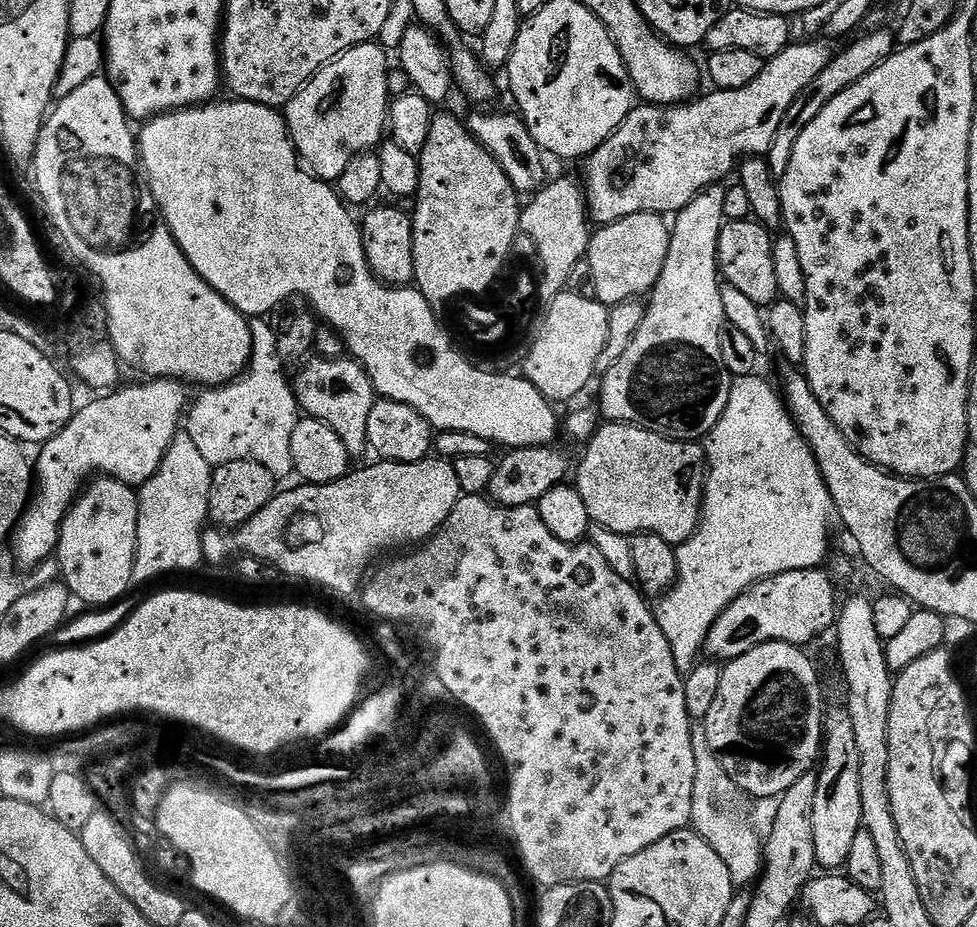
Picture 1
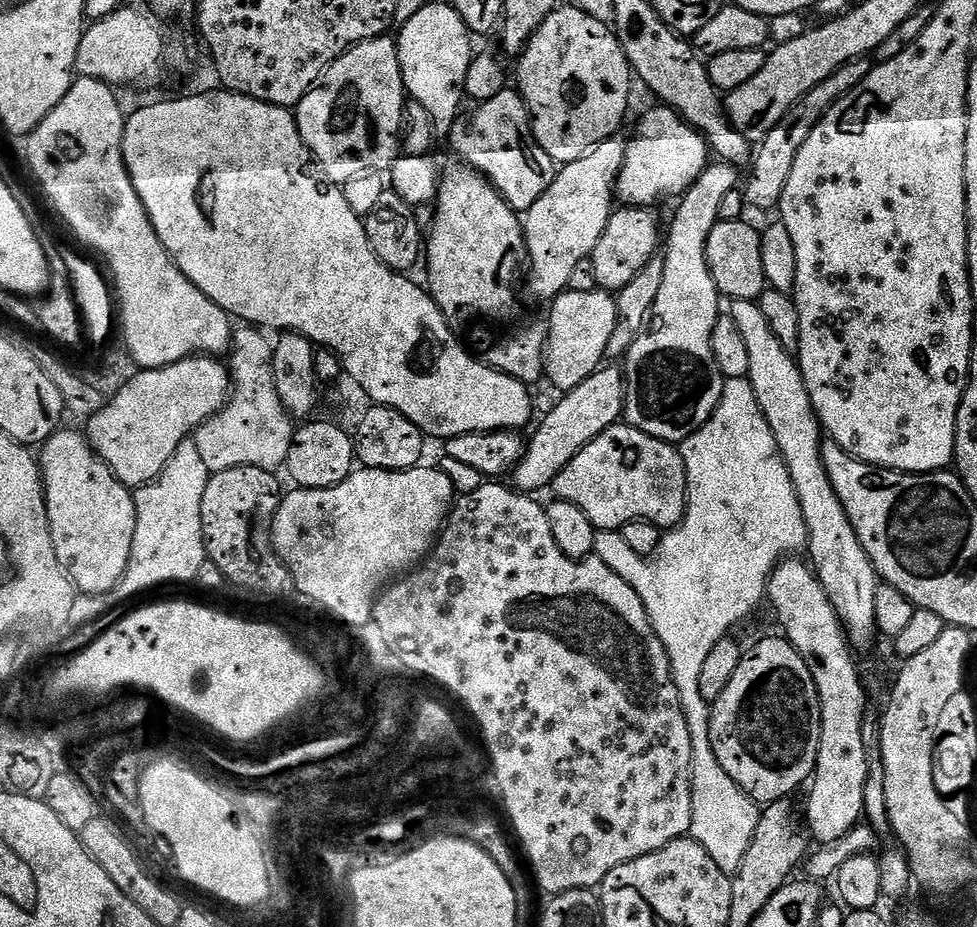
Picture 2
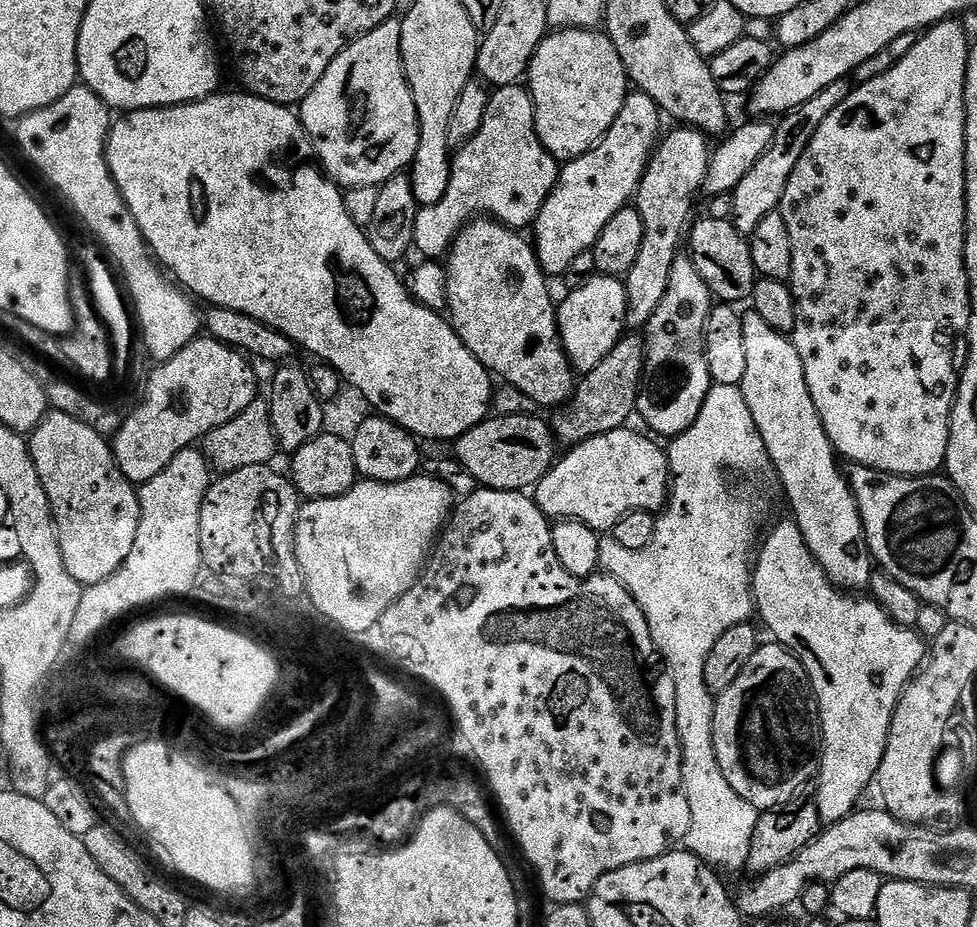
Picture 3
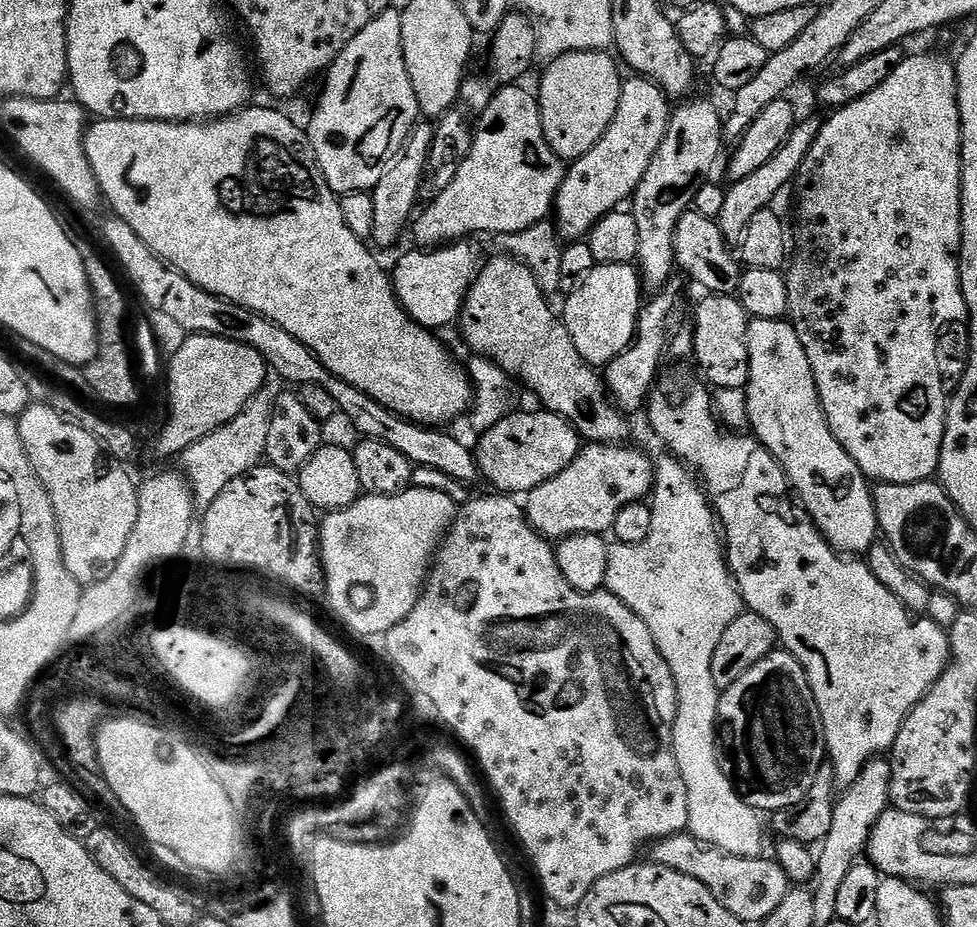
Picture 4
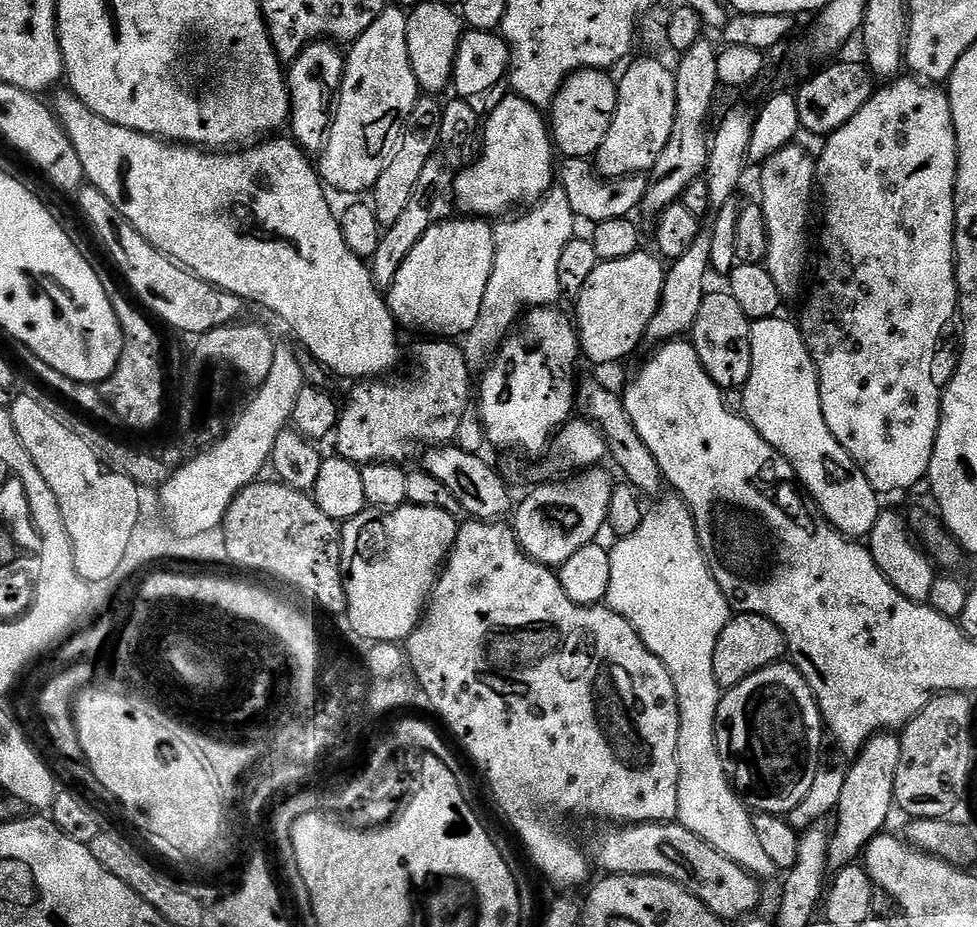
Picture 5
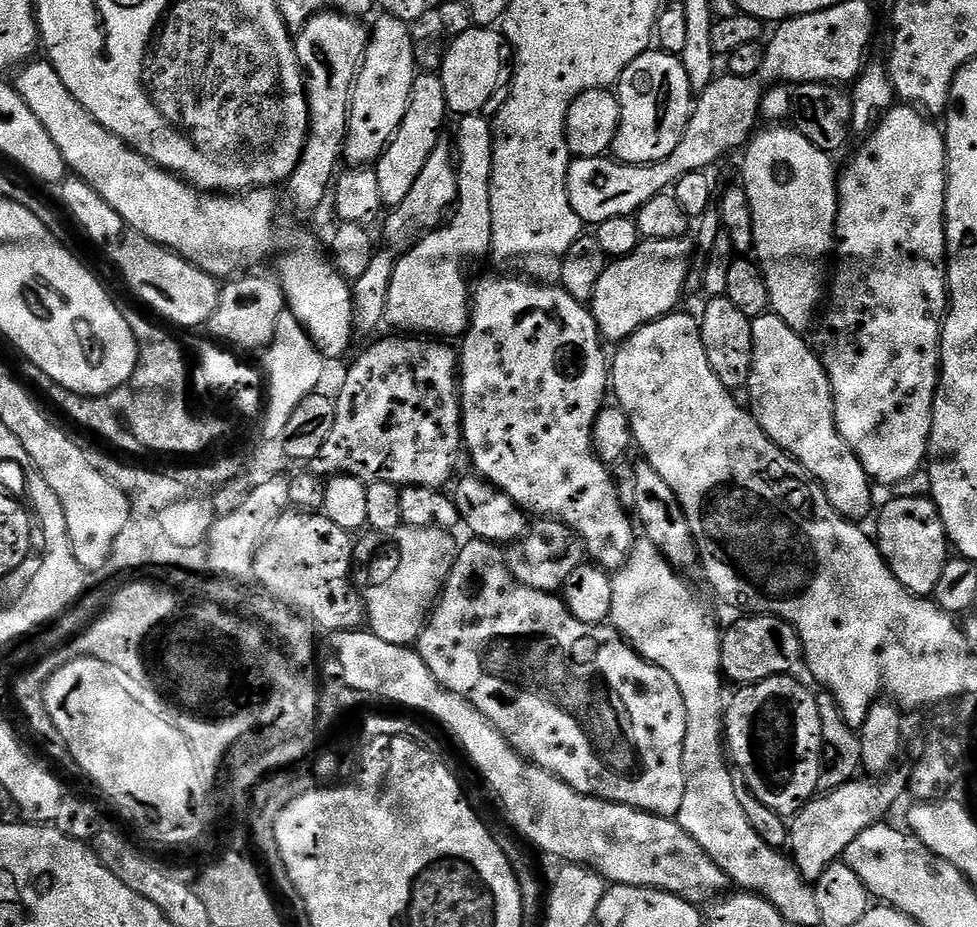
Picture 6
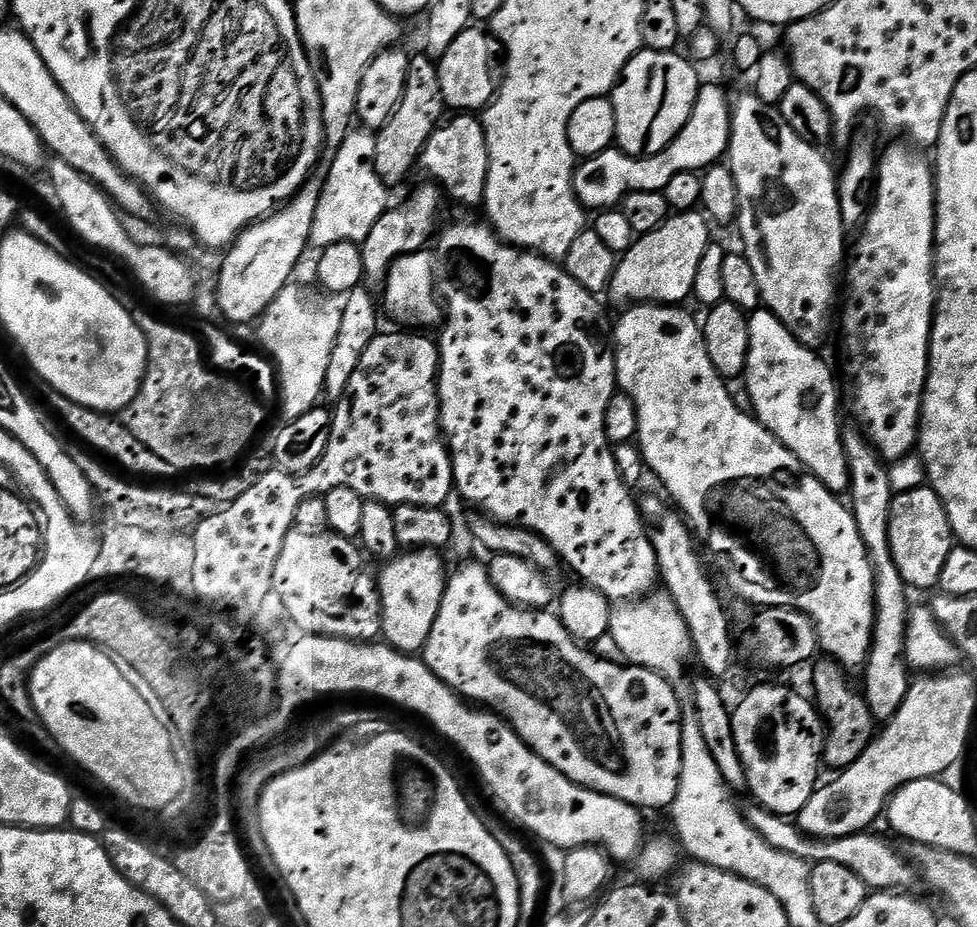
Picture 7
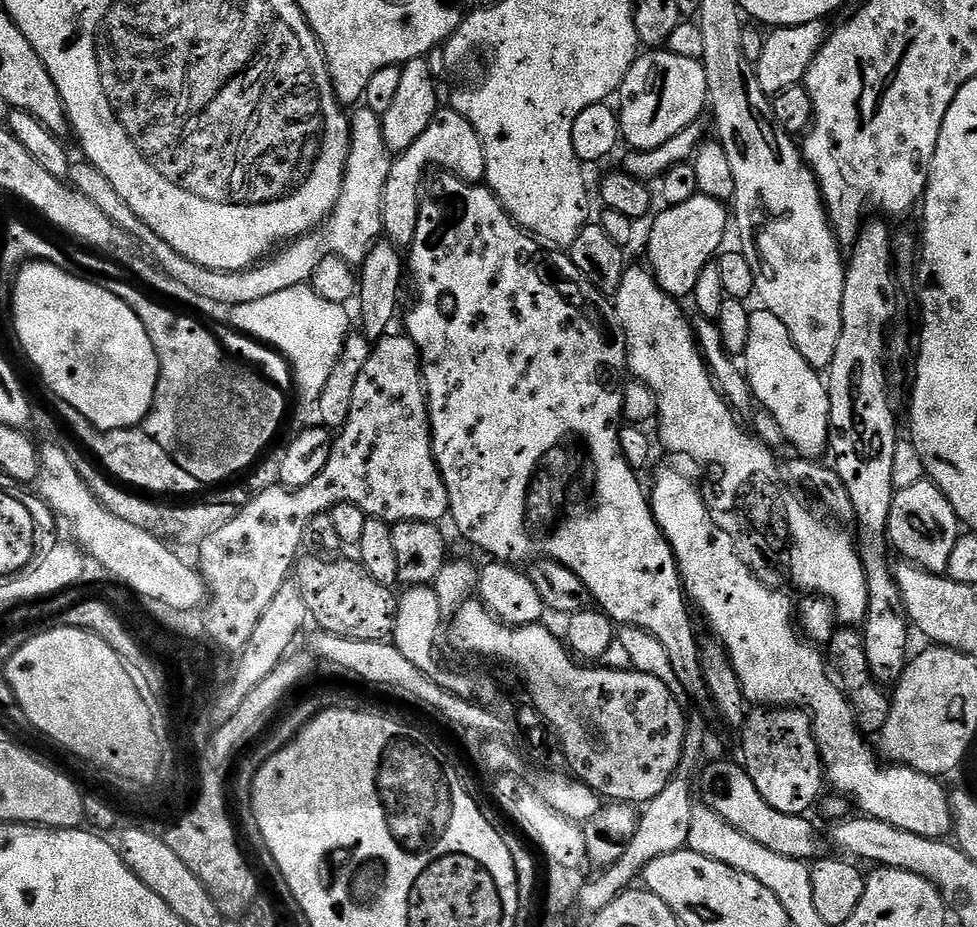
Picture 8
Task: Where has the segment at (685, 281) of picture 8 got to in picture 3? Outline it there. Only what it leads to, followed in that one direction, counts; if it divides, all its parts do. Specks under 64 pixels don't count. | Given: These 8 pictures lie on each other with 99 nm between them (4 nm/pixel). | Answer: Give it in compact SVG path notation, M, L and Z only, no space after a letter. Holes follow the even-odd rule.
M597 274L581 288L571 289L564 301L559 301L556 322L560 325L560 342L569 362L577 373L594 370L626 332L628 323L628 295L624 280L618 276Z

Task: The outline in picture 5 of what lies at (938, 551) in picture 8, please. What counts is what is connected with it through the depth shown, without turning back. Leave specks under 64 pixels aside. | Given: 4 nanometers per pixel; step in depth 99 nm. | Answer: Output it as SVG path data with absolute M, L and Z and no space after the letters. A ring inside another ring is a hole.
M881 511L880 517L874 522L874 530L866 537L866 547L878 570L882 570L886 582L890 582L890 586L894 586L898 594L919 604L928 601L938 575L938 569L935 568L937 565L914 535L913 525L912 528L908 525L908 520L902 513Z

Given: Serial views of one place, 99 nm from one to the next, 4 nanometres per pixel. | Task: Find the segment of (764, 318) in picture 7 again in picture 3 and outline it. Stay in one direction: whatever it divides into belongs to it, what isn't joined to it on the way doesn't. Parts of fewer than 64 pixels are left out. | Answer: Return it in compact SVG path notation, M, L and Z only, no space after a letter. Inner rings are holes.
M751 310L742 315L742 338L746 341L746 374L738 386L746 398L746 406L750 406L754 426L758 426L758 434L762 434L762 442L772 460L774 476L780 479L780 484L788 495L788 504L793 512L791 515L802 530L802 538L810 554L814 554L824 573L832 579L837 588L867 589L872 583L874 561L866 542L864 523L860 517L858 502L848 485L845 469L840 469L838 453L822 426L822 418L818 418L814 398L810 398L810 386L806 386L802 358L798 358L798 350L785 333L774 330Z

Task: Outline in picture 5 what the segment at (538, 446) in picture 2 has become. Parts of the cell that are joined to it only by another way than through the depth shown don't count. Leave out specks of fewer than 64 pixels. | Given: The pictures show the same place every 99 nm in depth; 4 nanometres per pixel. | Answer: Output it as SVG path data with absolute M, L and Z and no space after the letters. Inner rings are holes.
M702 230L694 238L690 250L682 254L682 258L671 261L667 265L664 274L664 285L662 286L662 298L654 318L650 318L647 339L655 342L667 342L677 338L684 338L689 335L694 326L694 318L698 318L698 309L706 295L704 279L710 276L712 263L710 262L710 242L712 241L711 231Z

